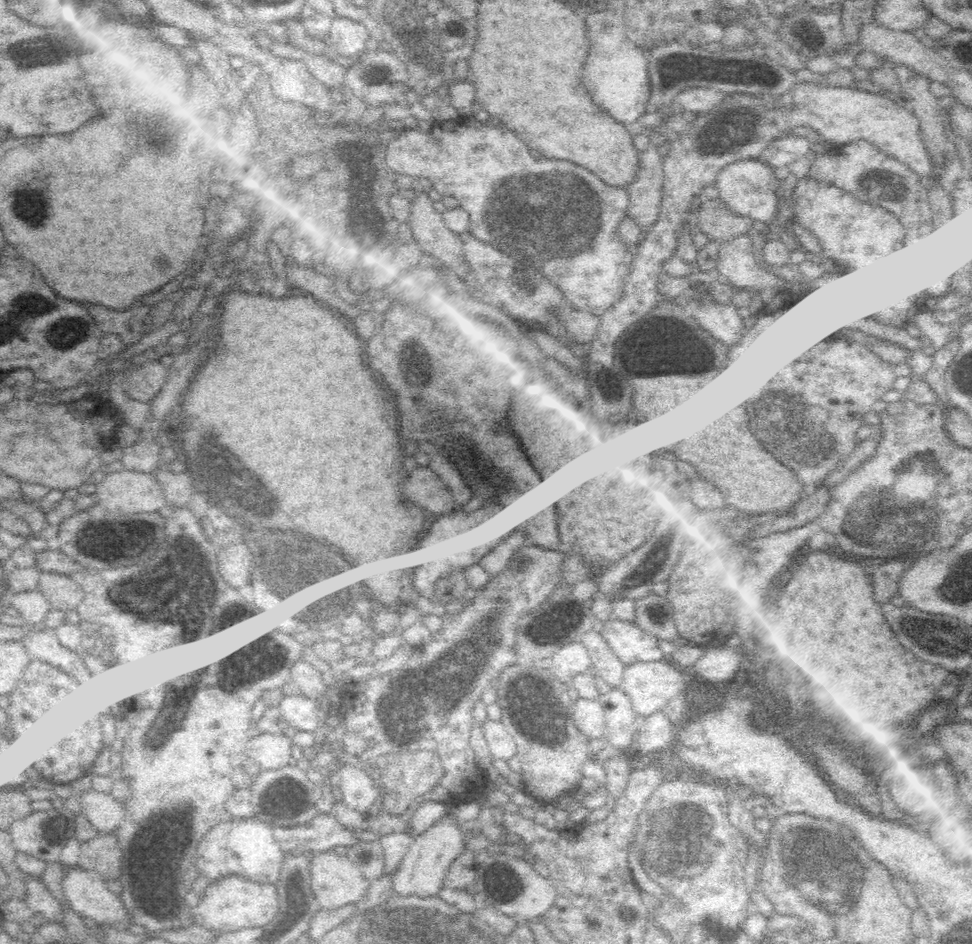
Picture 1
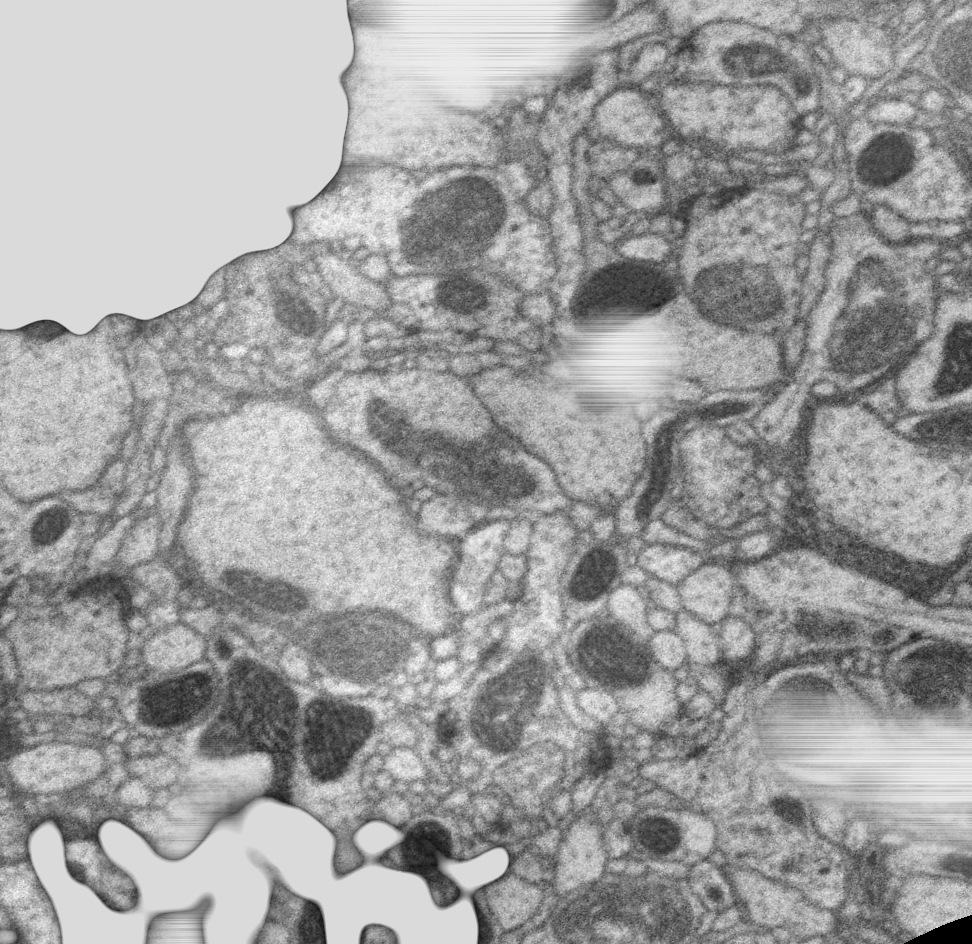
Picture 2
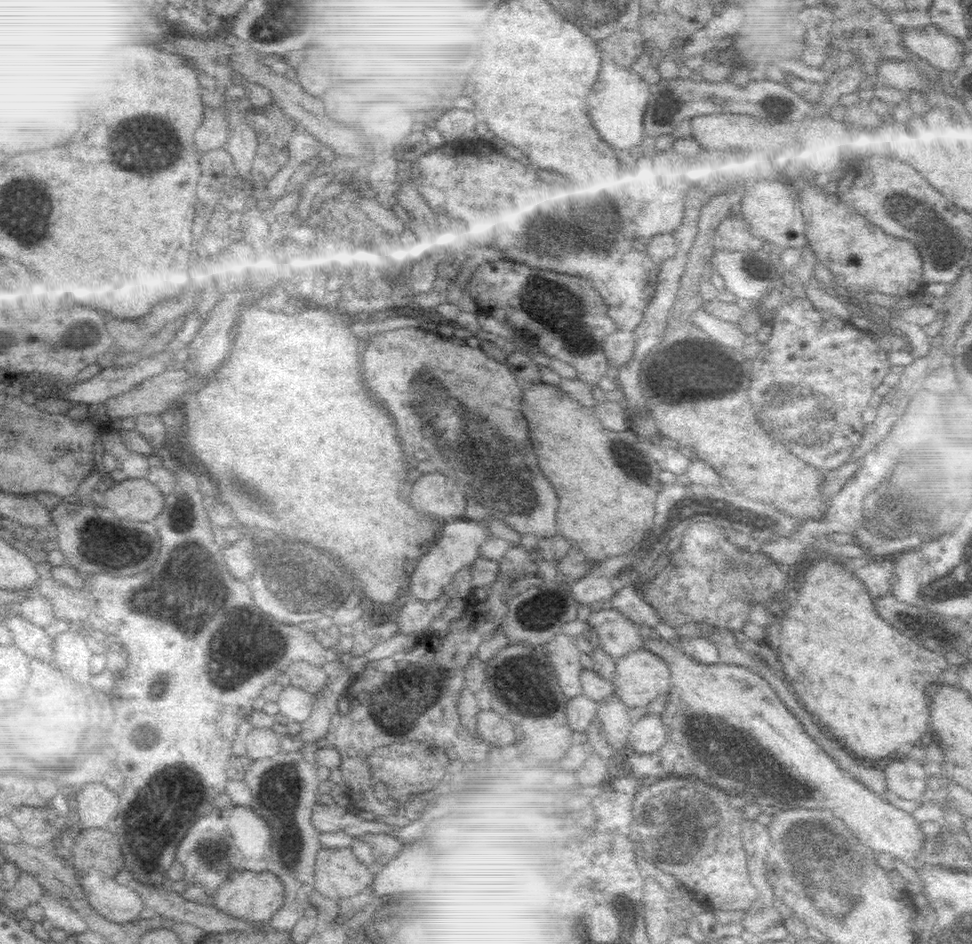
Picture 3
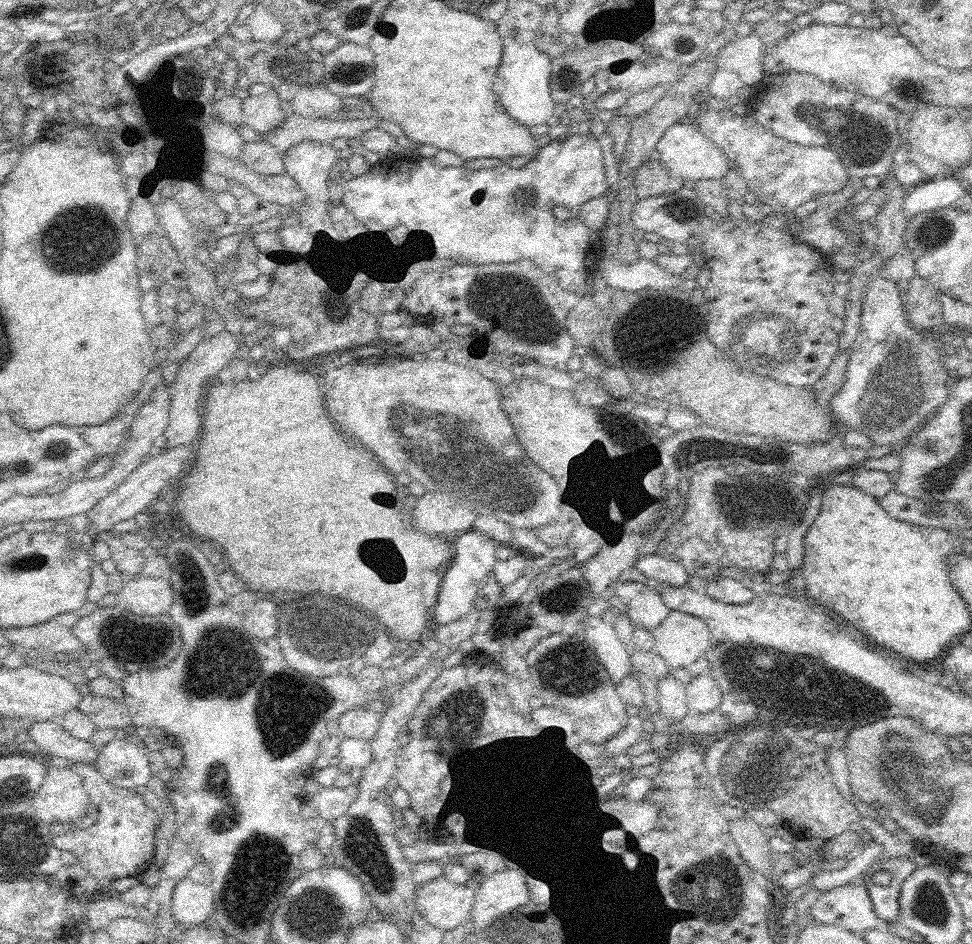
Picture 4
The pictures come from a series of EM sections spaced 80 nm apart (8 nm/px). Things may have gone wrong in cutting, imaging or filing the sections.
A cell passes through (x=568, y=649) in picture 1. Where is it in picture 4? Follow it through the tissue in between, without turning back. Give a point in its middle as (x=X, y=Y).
(x=614, y=657)

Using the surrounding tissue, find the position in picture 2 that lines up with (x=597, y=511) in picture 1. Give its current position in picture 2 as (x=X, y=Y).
(x=585, y=451)

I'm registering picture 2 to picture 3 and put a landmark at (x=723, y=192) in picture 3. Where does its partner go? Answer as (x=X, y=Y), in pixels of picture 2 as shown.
(x=576, y=124)

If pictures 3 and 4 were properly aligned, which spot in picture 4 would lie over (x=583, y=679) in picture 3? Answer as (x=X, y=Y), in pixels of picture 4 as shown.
(x=626, y=650)

